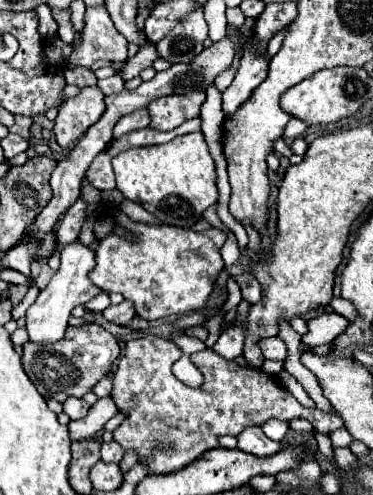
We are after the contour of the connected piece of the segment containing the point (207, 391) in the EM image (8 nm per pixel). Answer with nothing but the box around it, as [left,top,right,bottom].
[111,335,343,475]

